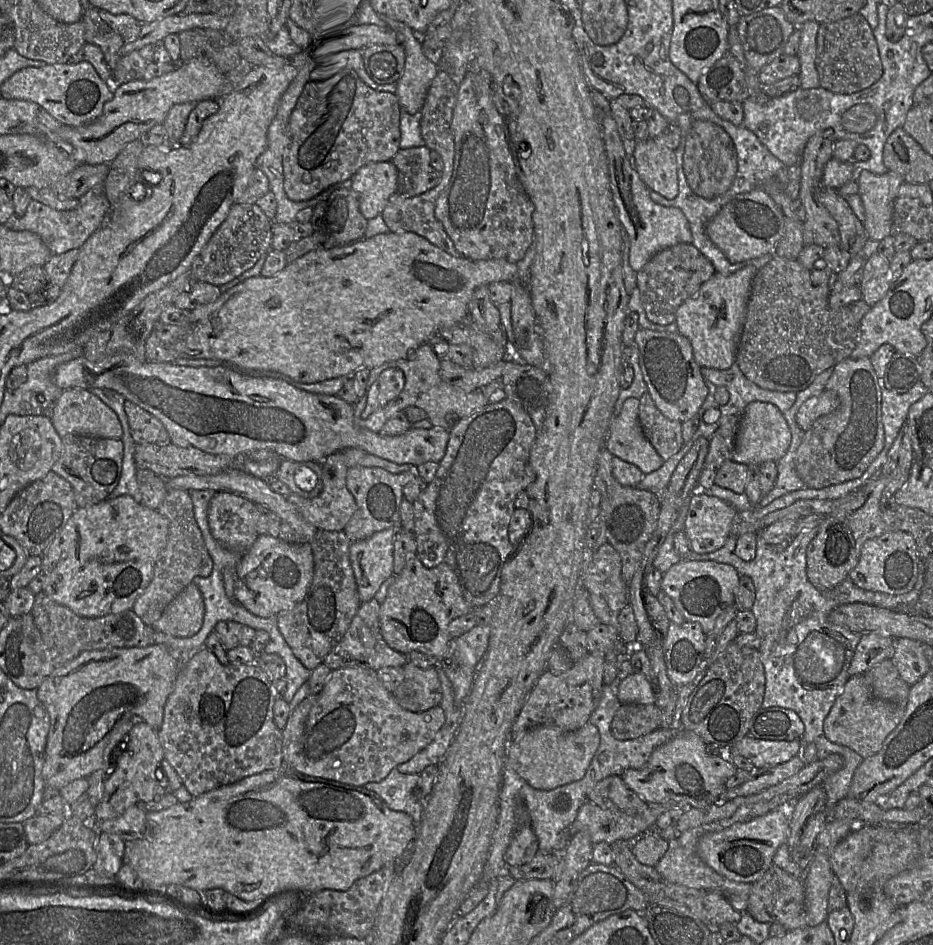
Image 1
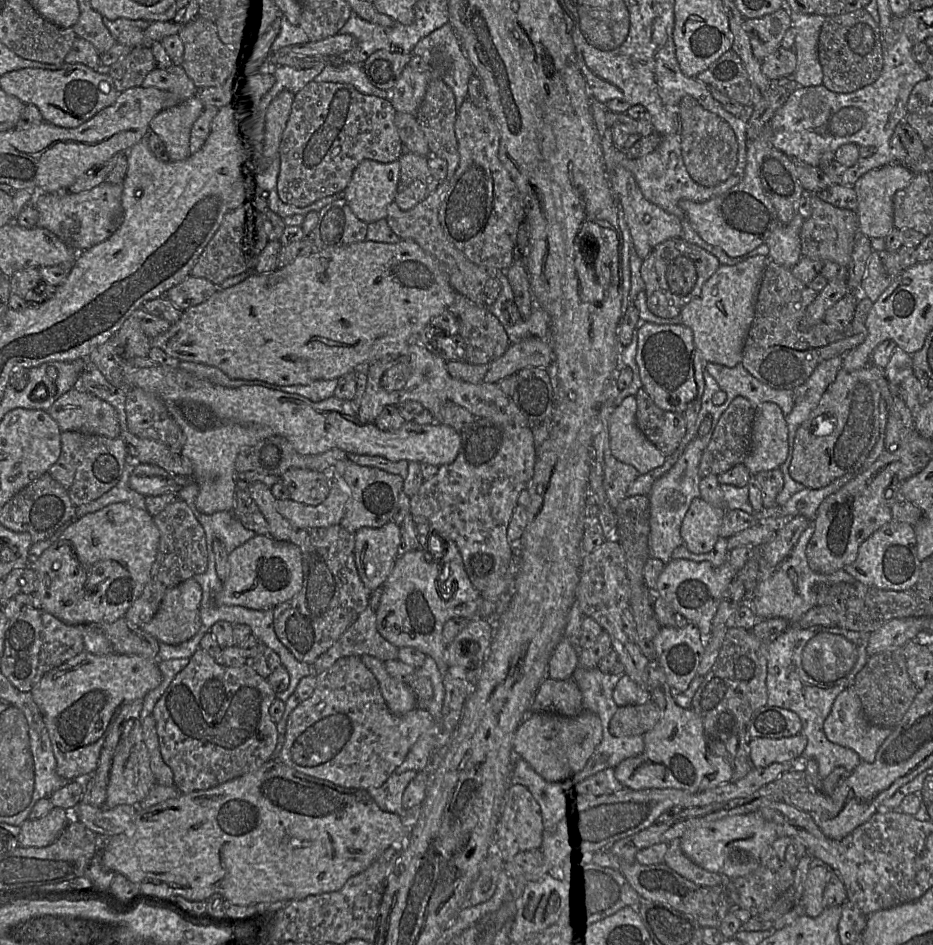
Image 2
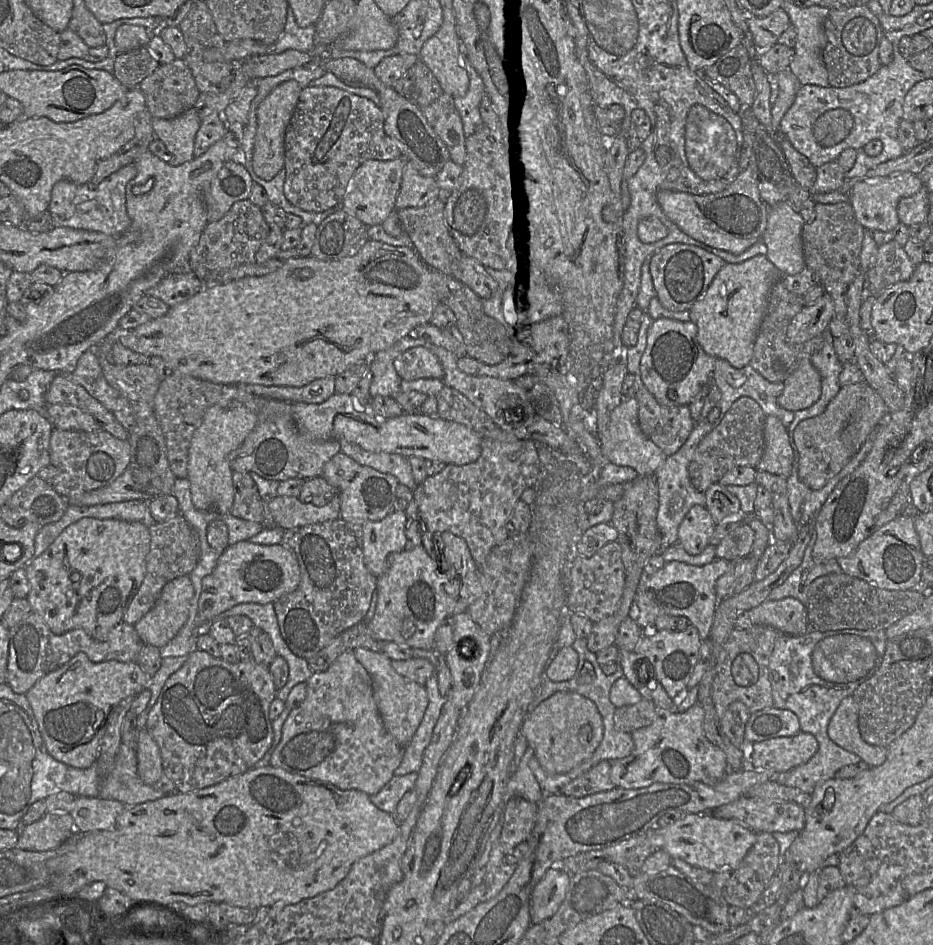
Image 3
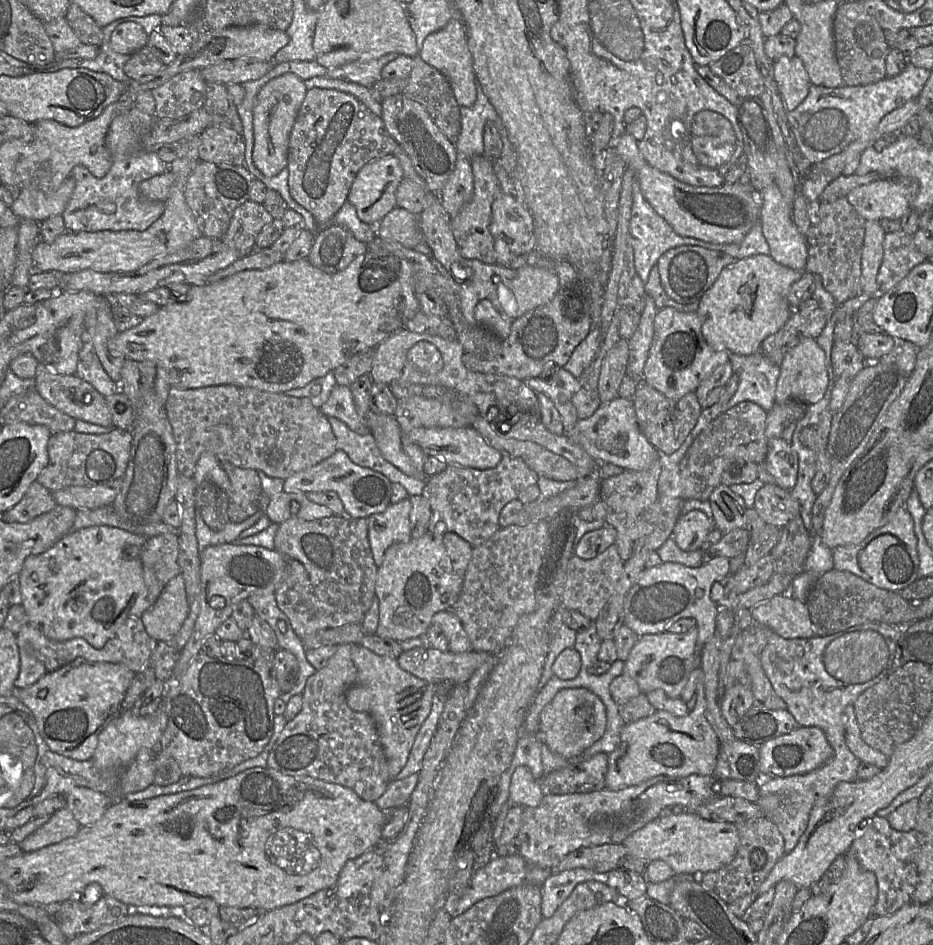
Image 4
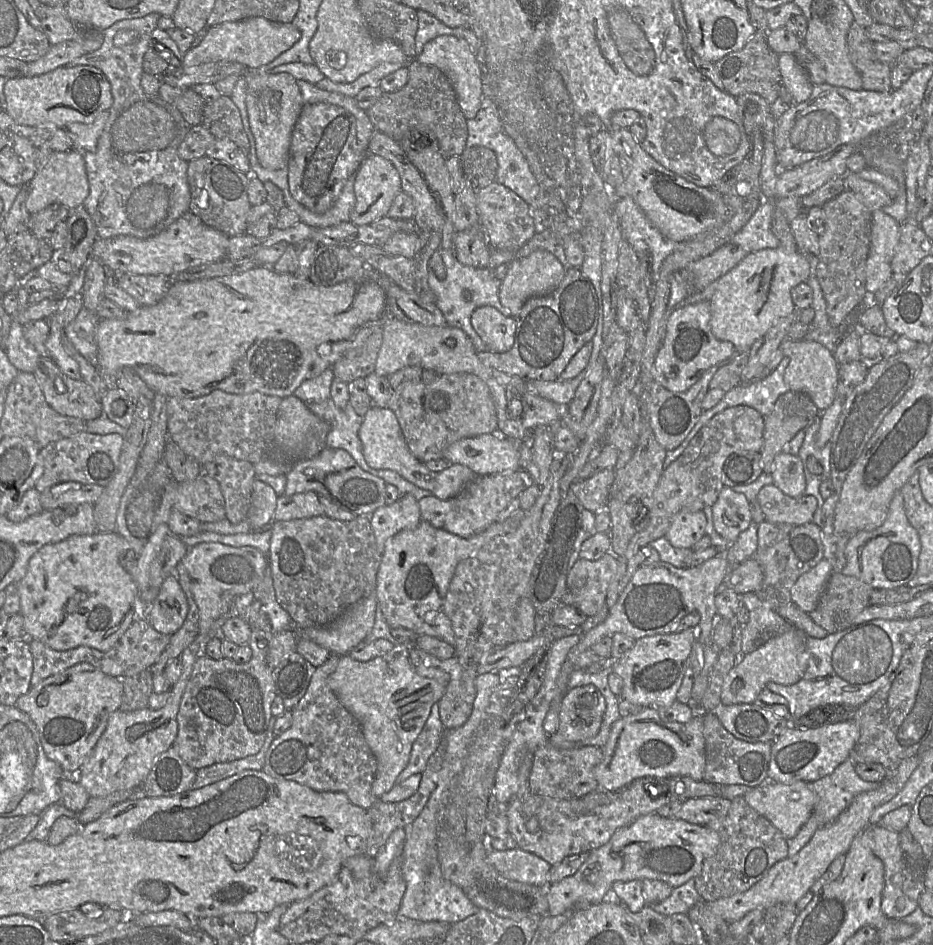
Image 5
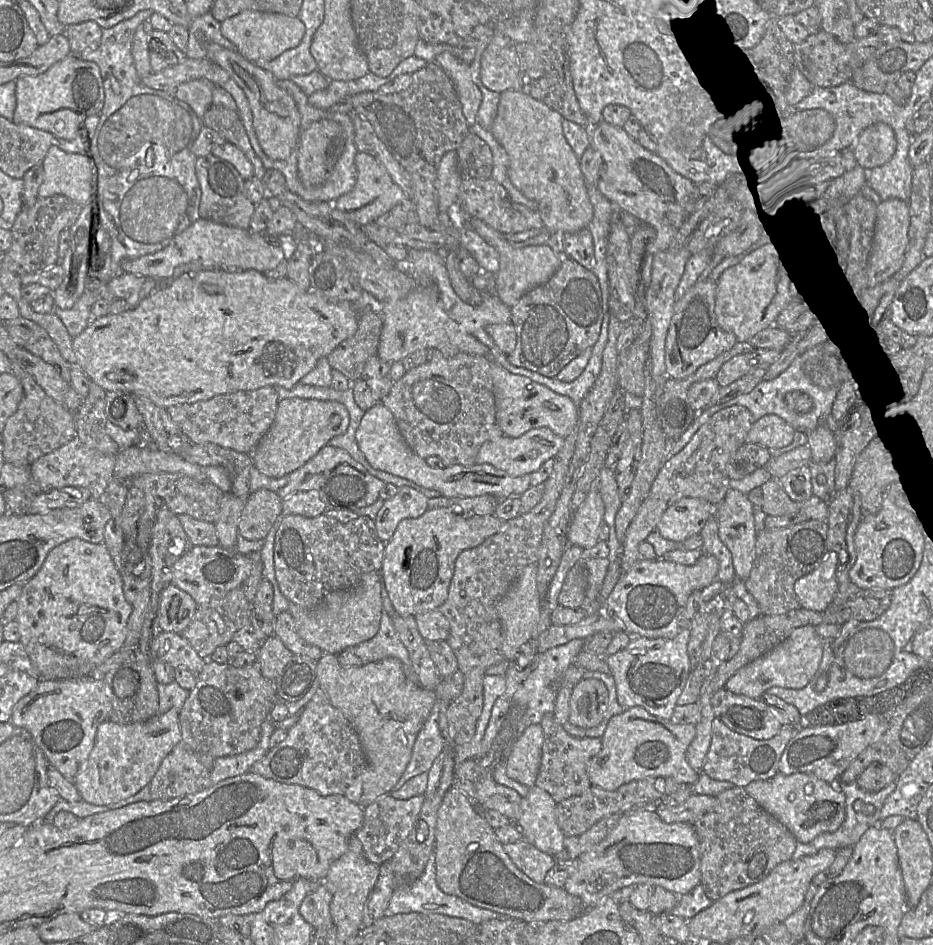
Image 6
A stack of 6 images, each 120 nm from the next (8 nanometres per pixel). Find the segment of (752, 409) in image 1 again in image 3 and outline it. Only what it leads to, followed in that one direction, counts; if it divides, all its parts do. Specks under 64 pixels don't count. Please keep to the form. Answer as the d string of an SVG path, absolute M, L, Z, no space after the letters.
M766 417L764 441L764 454L755 469L787 479L792 471L794 454L789 444L787 428L778 417Z

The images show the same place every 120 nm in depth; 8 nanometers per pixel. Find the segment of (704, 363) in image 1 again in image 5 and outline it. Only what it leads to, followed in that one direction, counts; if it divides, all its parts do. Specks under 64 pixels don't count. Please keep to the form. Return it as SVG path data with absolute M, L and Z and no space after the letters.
M780 246L747 253L731 270L717 280L710 300L710 330L719 340L730 341L737 352L748 352L753 343L763 336L778 320L795 313L791 290L806 282L810 276L809 261L798 251L786 252Z

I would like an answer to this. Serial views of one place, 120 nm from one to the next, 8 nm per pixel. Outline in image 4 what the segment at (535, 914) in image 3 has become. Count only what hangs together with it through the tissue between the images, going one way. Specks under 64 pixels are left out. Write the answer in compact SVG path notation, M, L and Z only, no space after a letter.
M584 868L554 871L541 885L542 917L552 916L577 884L604 876Z

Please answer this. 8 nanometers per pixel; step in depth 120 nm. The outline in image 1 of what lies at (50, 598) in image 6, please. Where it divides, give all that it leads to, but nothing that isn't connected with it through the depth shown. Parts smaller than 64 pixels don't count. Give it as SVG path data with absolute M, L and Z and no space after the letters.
M130 495L77 507L41 555L42 592L81 617L98 618L131 610L153 578L154 566L167 536L168 520L157 510L136 502Z

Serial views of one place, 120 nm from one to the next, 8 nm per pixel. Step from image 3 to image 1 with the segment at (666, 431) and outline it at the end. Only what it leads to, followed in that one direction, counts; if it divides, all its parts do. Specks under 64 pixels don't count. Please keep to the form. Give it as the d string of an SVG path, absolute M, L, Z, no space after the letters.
M649 392L639 399L639 422L645 437L664 461L677 454L684 445L682 423L665 417Z

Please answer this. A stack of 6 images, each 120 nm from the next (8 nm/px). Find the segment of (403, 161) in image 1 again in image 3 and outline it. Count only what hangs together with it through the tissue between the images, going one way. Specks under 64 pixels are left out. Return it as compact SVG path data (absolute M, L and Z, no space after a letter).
M406 161L395 202L396 210L423 207L441 195L435 177L422 176L411 162Z

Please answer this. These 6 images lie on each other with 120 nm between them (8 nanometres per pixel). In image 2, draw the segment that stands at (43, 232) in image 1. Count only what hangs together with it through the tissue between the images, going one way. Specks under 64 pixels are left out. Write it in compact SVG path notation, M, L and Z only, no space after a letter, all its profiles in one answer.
M104 181L90 190L79 193L64 191L42 194L34 206L39 212L36 227L49 230L77 253L89 249L109 238L121 224L122 191L123 183Z

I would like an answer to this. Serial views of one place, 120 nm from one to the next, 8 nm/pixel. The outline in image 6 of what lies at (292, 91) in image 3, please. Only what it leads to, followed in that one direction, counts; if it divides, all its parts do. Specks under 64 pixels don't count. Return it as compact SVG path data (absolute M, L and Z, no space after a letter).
M210 44L207 59L223 68L244 91L253 116L253 128L263 152L272 160L285 160L297 150L302 132L300 114L293 98L277 85L268 71L245 59L239 52Z

